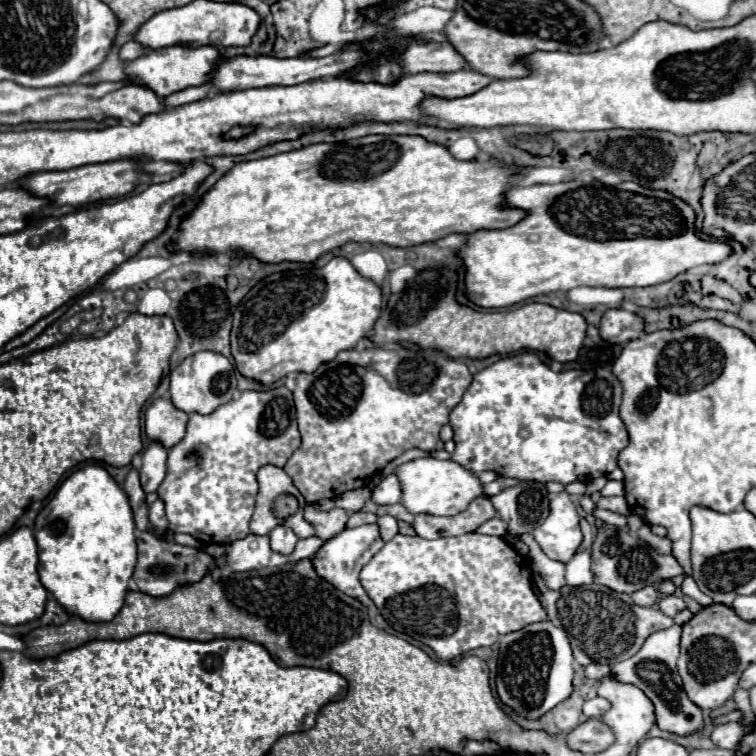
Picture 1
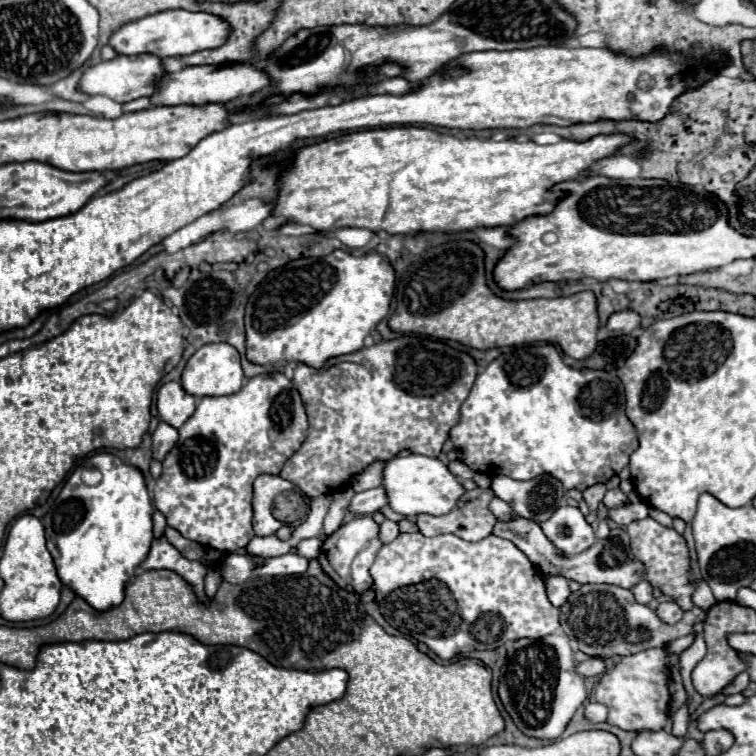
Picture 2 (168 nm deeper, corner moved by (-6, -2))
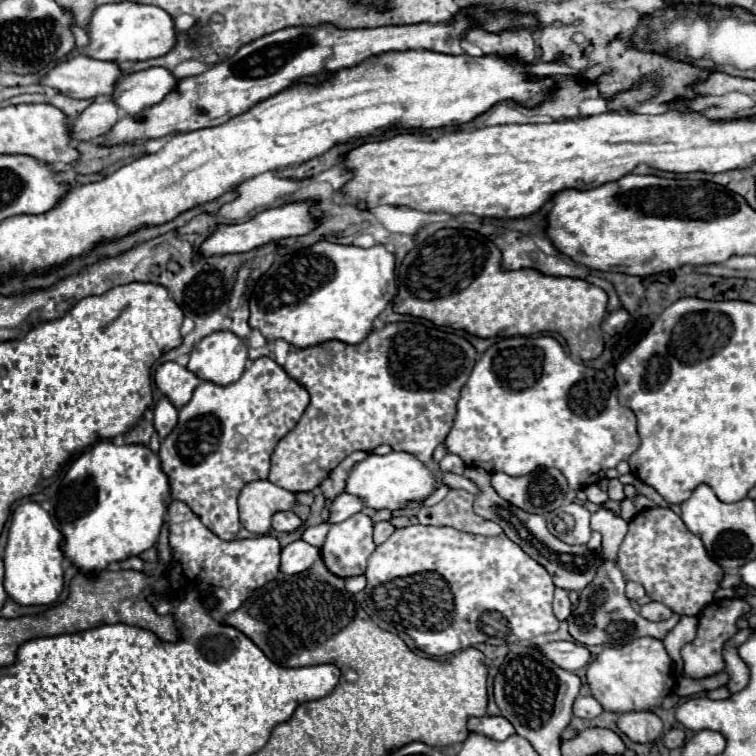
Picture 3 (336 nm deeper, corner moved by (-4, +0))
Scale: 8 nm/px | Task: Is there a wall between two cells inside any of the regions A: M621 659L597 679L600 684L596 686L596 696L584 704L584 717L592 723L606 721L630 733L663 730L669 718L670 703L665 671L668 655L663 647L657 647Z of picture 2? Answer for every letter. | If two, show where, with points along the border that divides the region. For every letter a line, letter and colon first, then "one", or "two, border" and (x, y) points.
A: two, border (592, 699), (606, 706), (608, 709), (606, 720)

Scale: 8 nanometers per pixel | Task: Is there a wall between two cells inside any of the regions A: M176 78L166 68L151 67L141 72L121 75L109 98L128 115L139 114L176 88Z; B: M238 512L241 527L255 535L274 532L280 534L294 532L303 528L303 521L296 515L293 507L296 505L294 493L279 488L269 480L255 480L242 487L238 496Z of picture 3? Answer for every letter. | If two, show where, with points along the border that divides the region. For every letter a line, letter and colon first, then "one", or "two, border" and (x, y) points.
A: one
B: two, border (292, 509), (282, 509), (271, 517), (270, 529), (272, 531)

